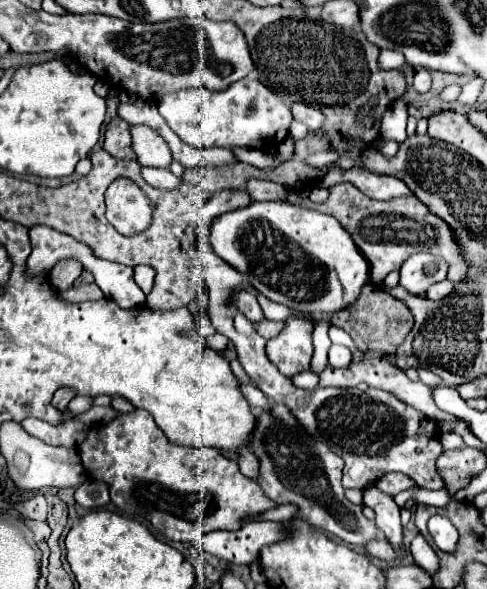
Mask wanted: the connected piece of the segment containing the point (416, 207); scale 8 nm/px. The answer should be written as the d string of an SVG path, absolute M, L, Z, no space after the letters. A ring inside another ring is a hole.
M338 183L330 189L330 197L324 203L312 203L310 199L296 195L288 195L288 201L336 217L368 259L370 281L376 285L380 285L390 271L398 271L412 253L420 251L428 251L448 261L448 279L452 279L454 283L464 283L464 279L468 279L468 261L464 259L464 249L460 247L460 243L456 243L456 233L452 231L452 227L448 227L448 223L444 223L444 219L432 215L432 211L428 211L428 207L424 207L424 203L420 203L420 199L416 197L372 201L356 185Z

